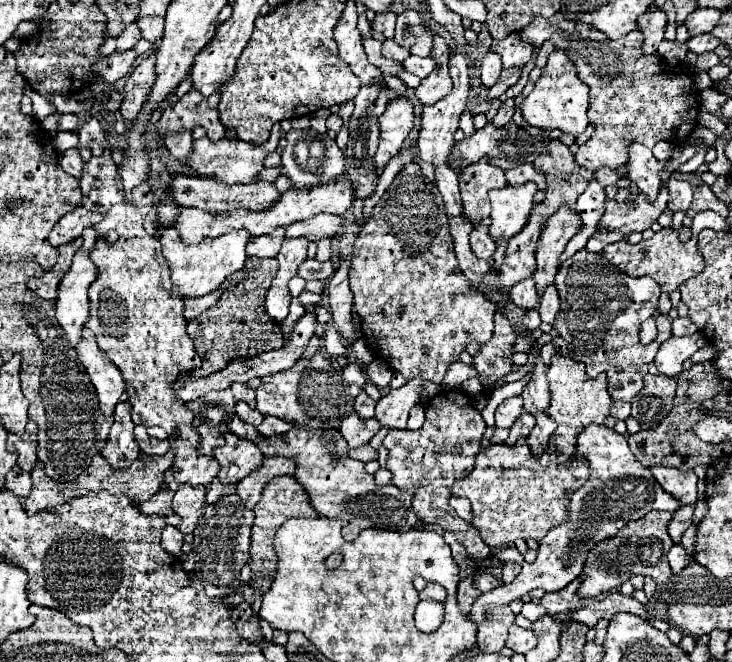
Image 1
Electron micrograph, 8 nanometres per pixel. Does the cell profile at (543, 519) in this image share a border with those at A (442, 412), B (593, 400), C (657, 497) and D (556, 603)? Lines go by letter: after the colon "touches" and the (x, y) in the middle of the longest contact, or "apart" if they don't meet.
A: touches (465, 475)
B: touches (559, 454)
C: touches (572, 495)
D: apart

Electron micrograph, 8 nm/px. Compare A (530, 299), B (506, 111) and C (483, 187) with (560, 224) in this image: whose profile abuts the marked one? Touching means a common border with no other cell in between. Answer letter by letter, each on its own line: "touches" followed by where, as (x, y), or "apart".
A: touches (535, 287)
B: apart
C: apart

